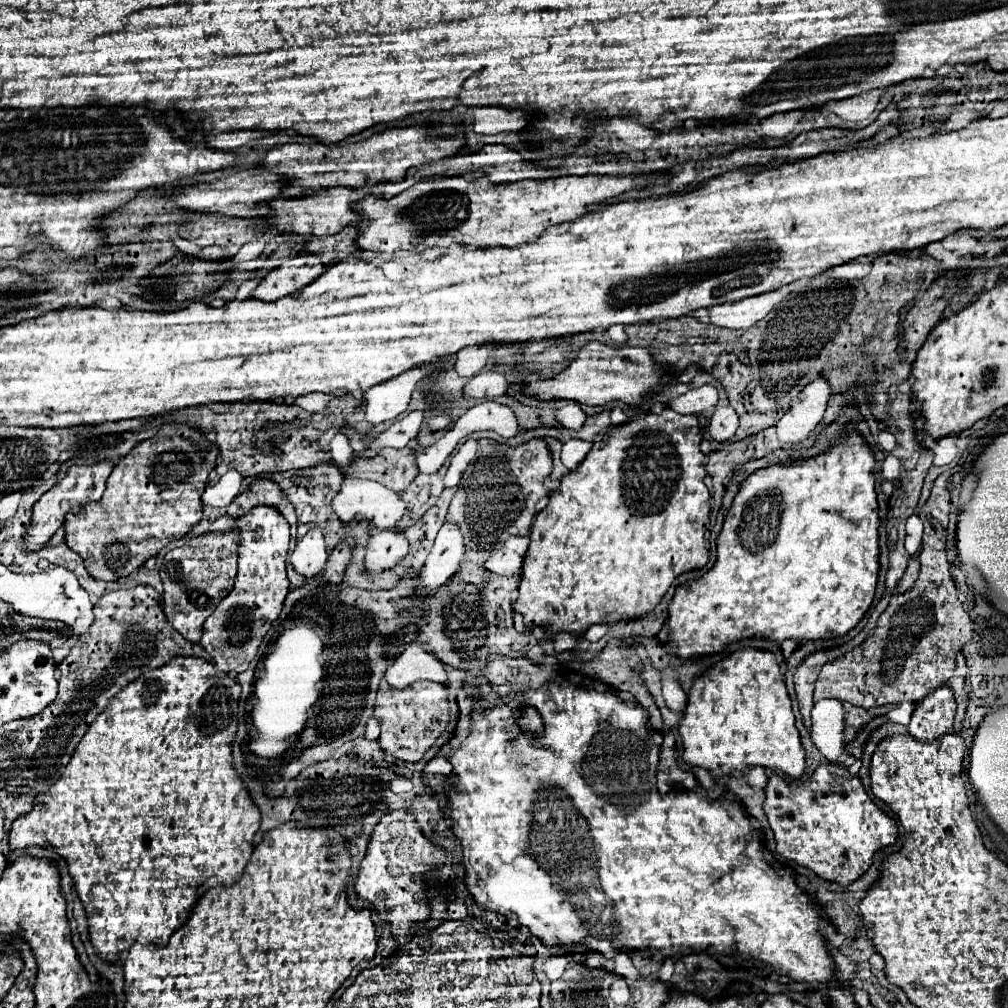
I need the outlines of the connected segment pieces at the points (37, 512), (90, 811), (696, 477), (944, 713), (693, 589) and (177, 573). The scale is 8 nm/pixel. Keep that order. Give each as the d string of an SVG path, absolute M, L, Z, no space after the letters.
M110 459L96 461L92 465L72 465L64 479L60 479L52 489L48 489L36 503L34 503L34 513L32 513L32 523L26 533L26 547L28 549L40 549L42 545L48 543L48 539L56 533L56 529L64 523L64 515L68 511L78 511L80 505L88 501L98 501L104 493L104 483L112 471L114 463Z
M172 657L166 665L158 669L142 671L140 677L128 683L126 689L122 689L118 695L114 695L108 701L108 707L94 719L94 723L88 727L86 735L82 737L80 745L76 747L74 755L70 757L70 763L66 765L62 777L46 793L36 795L30 813L20 815L12 823L10 849L42 845L42 847L52 847L58 855L66 859L68 871L74 879L74 887L88 915L90 941L102 959L116 961L118 955L130 949L134 941L166 945L168 937L184 921L188 921L194 903L206 889L218 885L232 885L242 875L242 869L246 867L254 849L254 835L260 829L260 809L254 805L248 789L244 787L232 763L232 739L238 731L240 691L242 687L236 679L232 679L228 673L218 671L212 661L200 657Z
M664 407L660 415L648 415L642 419L630 419L622 425L612 425L606 433L606 439L600 443L594 443L586 459L578 465L578 469L570 471L560 479L560 489L550 495L548 505L536 515L536 521L532 525L530 533L530 547L524 557L524 567L522 567L522 579L518 585L518 601L514 603L514 611L524 615L526 627L532 625L546 625L550 633L556 631L574 631L574 633L584 633L590 625L594 623L616 623L620 619L636 619L646 613L650 613L672 581L690 569L700 569L708 563L708 549L706 549L706 531L708 531L708 517L710 517L710 491L704 483L706 477L706 465L704 459L706 455L700 451L702 443L702 425L698 421L698 415L680 415L672 411L670 407Z
M940 685L916 705L908 731L918 741L938 739L942 733L948 733L952 729L954 715L956 715L954 691L948 685Z
M844 431L840 439L834 439L834 445L830 445L824 453L814 455L810 459L796 459L784 465L768 465L764 469L754 471L742 485L738 495L734 497L734 503L724 519L724 527L718 535L716 543L716 563L710 571L706 571L700 579L692 579L688 583L682 583L676 587L676 593L672 597L672 603L668 607L668 625L670 625L670 641L676 647L676 655L684 659L694 659L708 653L724 651L728 643L740 641L744 637L768 637L772 641L816 641L816 639L828 639L828 637L840 637L848 633L856 623L864 617L864 613L870 609L874 601L878 571L880 571L880 545L878 545L878 501L876 501L876 479L874 479L874 465L876 457L874 451L868 447L862 435L856 431Z
M180 547L172 549L164 555L162 567L160 567L160 577L164 583L164 595L162 595L162 607L166 613L168 623L188 641L198 643L202 635L202 623L206 617L216 609L218 601L226 597L226 593L234 585L236 577L236 551L230 547L230 555L218 555L214 551L202 553L202 571L196 571L196 559L182 559L180 557Z

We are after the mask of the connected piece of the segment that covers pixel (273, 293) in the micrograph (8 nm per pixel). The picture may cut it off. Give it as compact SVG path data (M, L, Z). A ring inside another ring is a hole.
M298 253L294 257L294 265L276 267L268 271L266 279L260 281L252 297L262 301L276 301L290 293L298 293L298 289L304 289L306 285L310 285L310 281L320 277L326 271L326 267L328 265L320 261L320 255Z

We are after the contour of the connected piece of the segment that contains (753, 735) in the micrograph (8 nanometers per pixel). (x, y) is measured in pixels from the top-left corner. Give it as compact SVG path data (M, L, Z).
M738 649L728 657L714 663L708 671L698 675L690 687L688 703L684 709L678 735L684 743L684 759L690 765L698 765L716 773L716 777L730 775L734 769L744 767L770 767L790 777L800 777L806 769L806 753L800 743L798 729L794 725L792 701L784 683L784 675L776 663L776 657L764 649Z

